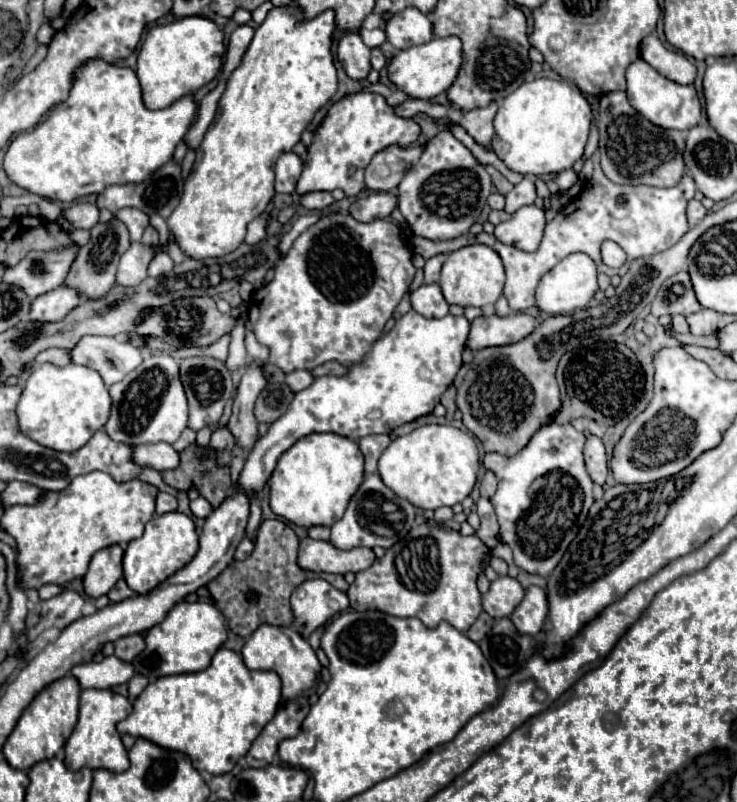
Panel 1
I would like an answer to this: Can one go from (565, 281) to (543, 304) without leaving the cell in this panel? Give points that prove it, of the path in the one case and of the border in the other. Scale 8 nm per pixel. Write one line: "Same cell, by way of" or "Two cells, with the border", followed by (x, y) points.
Same cell, by way of (553, 292)

